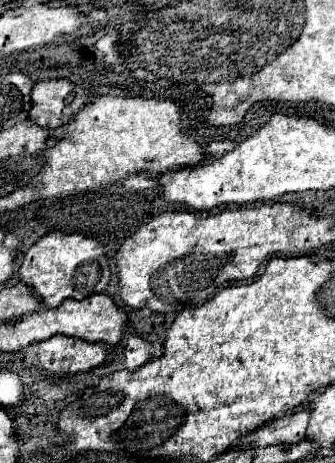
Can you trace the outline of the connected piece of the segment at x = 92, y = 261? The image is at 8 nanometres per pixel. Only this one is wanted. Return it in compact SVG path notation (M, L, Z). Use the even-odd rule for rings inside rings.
M53 231L37 239L37 243L31 245L31 249L25 253L19 267L19 277L21 283L39 295L41 305L49 309L57 307L65 299L85 299L93 293L107 293L113 269L109 267L105 247L93 237Z

